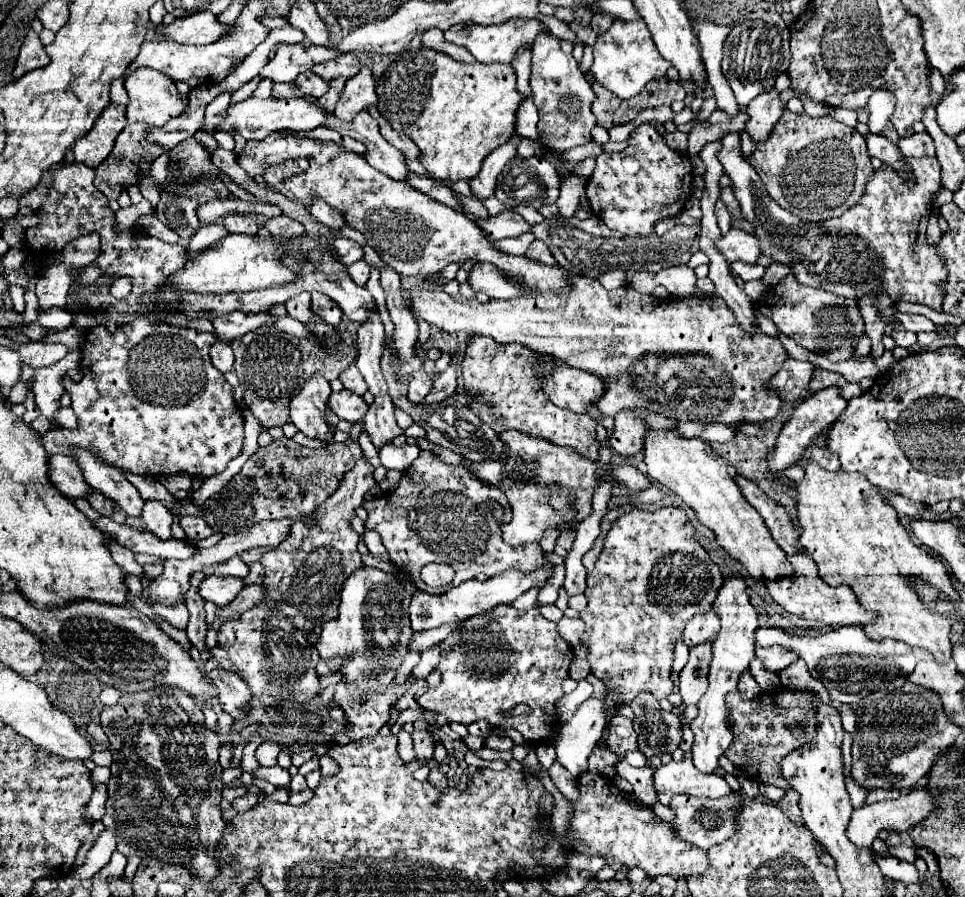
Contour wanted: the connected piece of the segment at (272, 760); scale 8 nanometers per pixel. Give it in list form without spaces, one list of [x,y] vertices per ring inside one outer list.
[[[266,741],[266,743],[262,743],[262,745],[256,749],[256,761],[258,761],[260,765],[272,767],[272,765],[276,765],[276,755],[278,755],[278,753],[280,753],[280,747],[278,747],[276,743]]]

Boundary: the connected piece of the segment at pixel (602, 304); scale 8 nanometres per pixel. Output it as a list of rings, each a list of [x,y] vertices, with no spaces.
[[[568,275],[570,279],[570,285],[572,289],[568,293],[544,293],[544,295],[522,295],[522,297],[516,297],[516,299],[488,299],[486,303],[478,301],[476,297],[474,299],[466,299],[462,295],[456,295],[456,297],[450,297],[446,295],[442,289],[432,289],[432,287],[418,287],[418,289],[412,289],[412,291],[404,291],[404,297],[412,297],[412,303],[410,309],[414,313],[416,319],[424,319],[428,321],[430,325],[436,325],[440,327],[442,331],[448,331],[448,333],[456,333],[456,331],[462,331],[466,335],[488,335],[492,337],[494,341],[498,343],[520,343],[520,345],[526,345],[530,347],[532,351],[538,351],[538,353],[548,353],[552,355],[556,361],[560,363],[566,363],[574,369],[582,369],[582,371],[588,371],[588,373],[596,373],[598,377],[602,377],[602,381],[606,383],[608,391],[604,395],[604,399],[598,403],[598,409],[604,417],[614,417],[618,411],[626,409],[626,407],[644,407],[652,413],[658,413],[658,415],[664,415],[664,417],[670,417],[670,419],[676,419],[676,421],[700,421],[700,423],[762,423],[762,421],[770,421],[776,417],[778,409],[782,407],[782,401],[776,393],[772,393],[767,390],[764,383],[768,381],[776,374],[776,369],[780,369],[780,365],[784,365],[784,361],[788,359],[788,353],[786,349],[782,347],[782,343],[776,337],[771,337],[757,330],[756,333],[748,333],[740,327],[740,323],[736,321],[734,313],[728,309],[728,305],[724,303],[724,299],[720,297],[688,297],[688,299],[654,299],[654,295],[642,295],[642,293],[636,293],[632,287],[624,285],[616,291],[606,291],[596,279],[590,279],[590,277],[578,277],[578,275]]]

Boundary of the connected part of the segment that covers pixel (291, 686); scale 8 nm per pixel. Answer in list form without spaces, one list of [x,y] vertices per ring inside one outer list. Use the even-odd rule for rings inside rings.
[[[360,459],[354,469],[344,475],[340,487],[316,509],[314,517],[318,523],[314,529],[298,521],[278,547],[260,557],[266,571],[264,599],[238,619],[224,621],[218,629],[218,645],[210,649],[210,655],[220,669],[236,673],[246,681],[252,695],[256,695],[266,709],[270,725],[290,725],[292,719],[280,713],[282,705],[292,711],[302,711],[306,703],[320,693],[316,673],[320,655],[316,641],[320,639],[322,625],[338,617],[344,581],[356,569],[364,567],[356,549],[362,537],[350,527],[350,521],[356,517],[364,493],[376,485],[372,473],[374,467]]]

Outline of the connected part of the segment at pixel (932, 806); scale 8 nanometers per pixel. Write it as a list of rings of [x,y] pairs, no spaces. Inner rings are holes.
[[[920,785],[920,787],[912,787],[906,795],[900,795],[898,799],[886,799],[886,801],[878,801],[878,803],[872,803],[872,805],[864,805],[862,809],[856,809],[852,813],[852,819],[850,819],[850,825],[848,825],[848,839],[854,845],[870,847],[880,831],[898,829],[898,831],[904,833],[938,809],[936,799],[938,799],[938,795],[932,793],[928,785]]]

